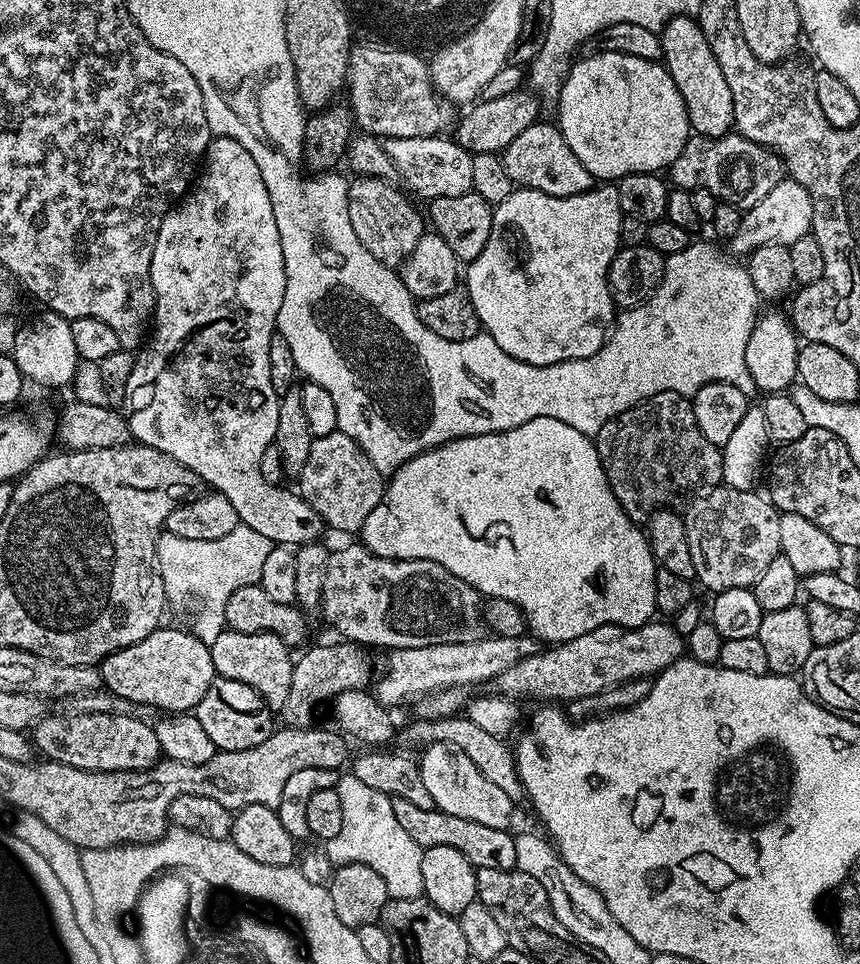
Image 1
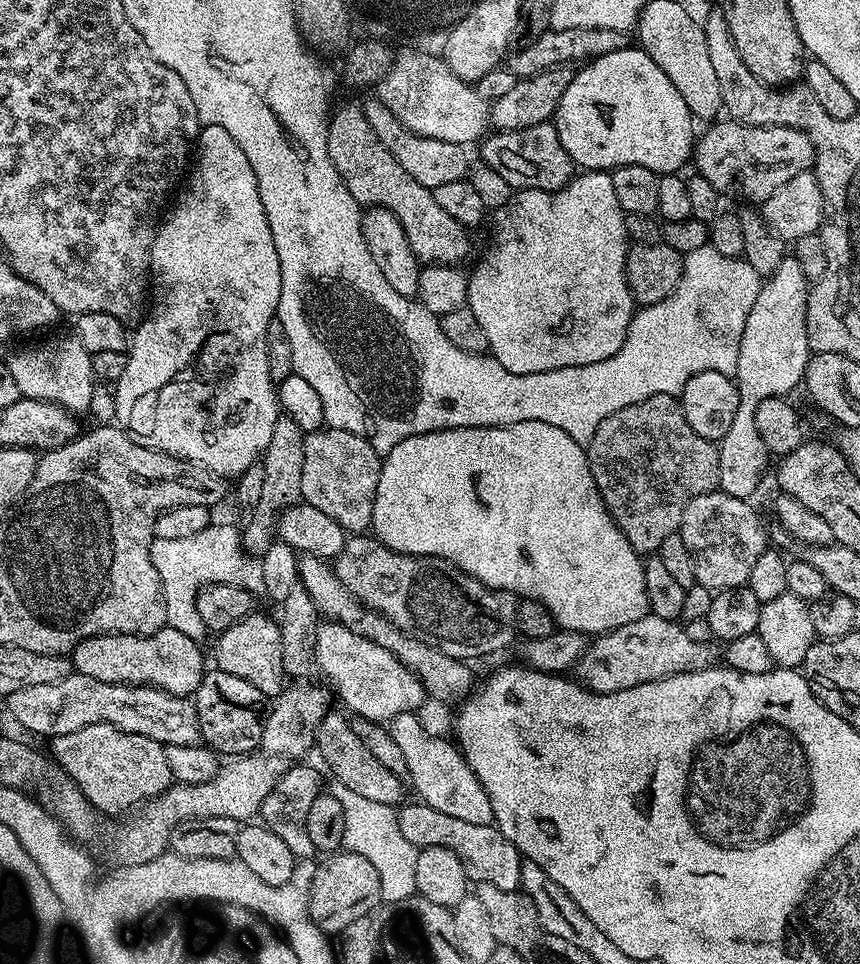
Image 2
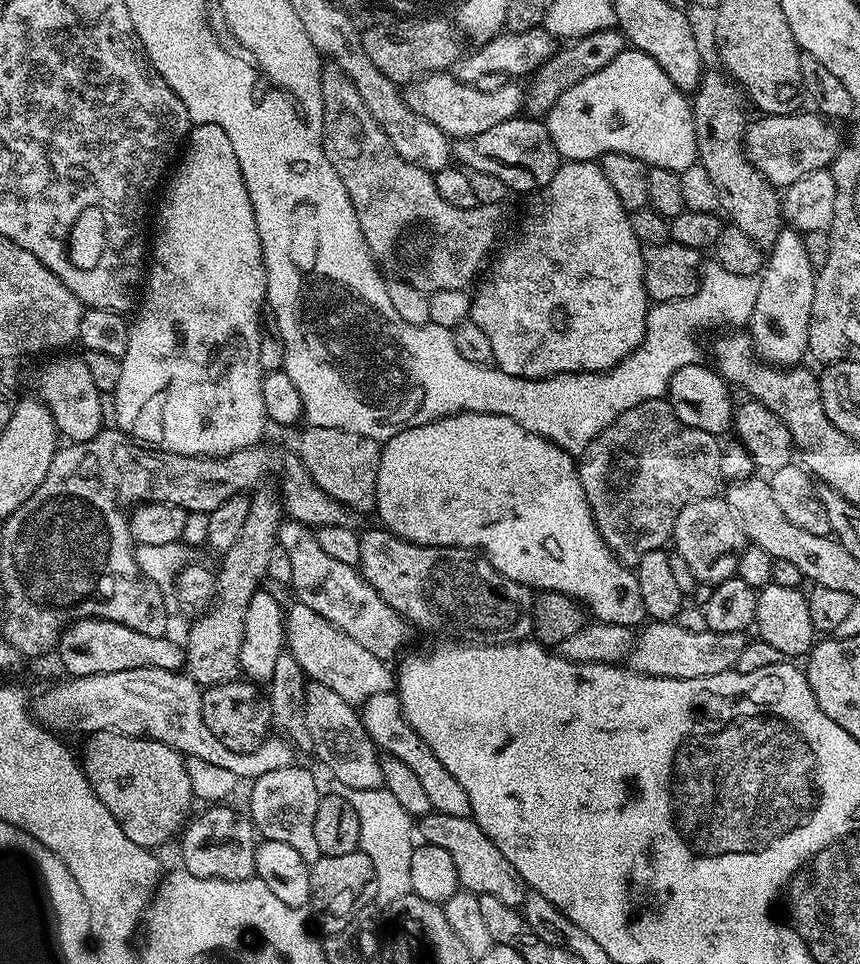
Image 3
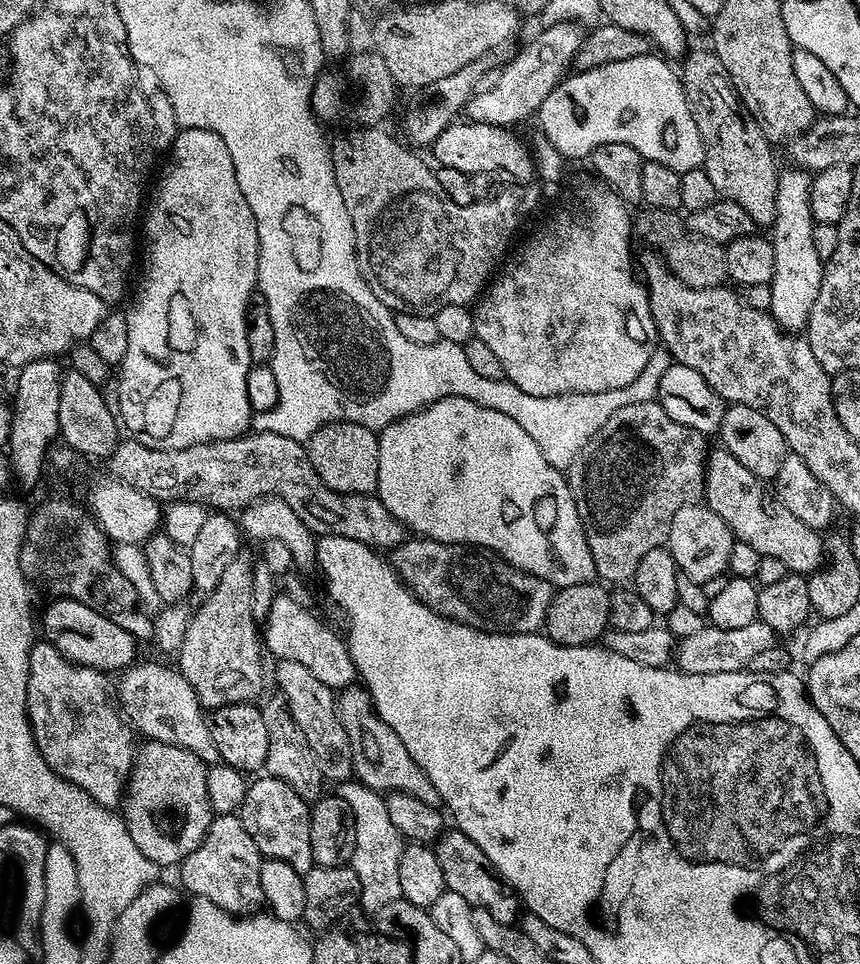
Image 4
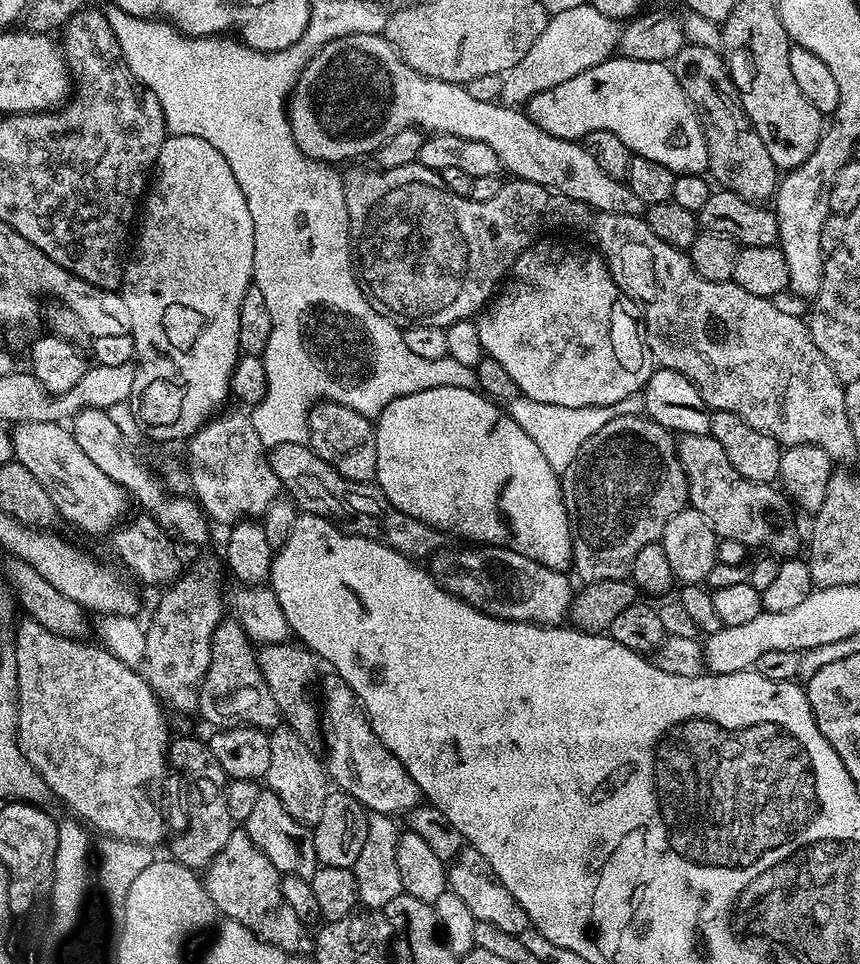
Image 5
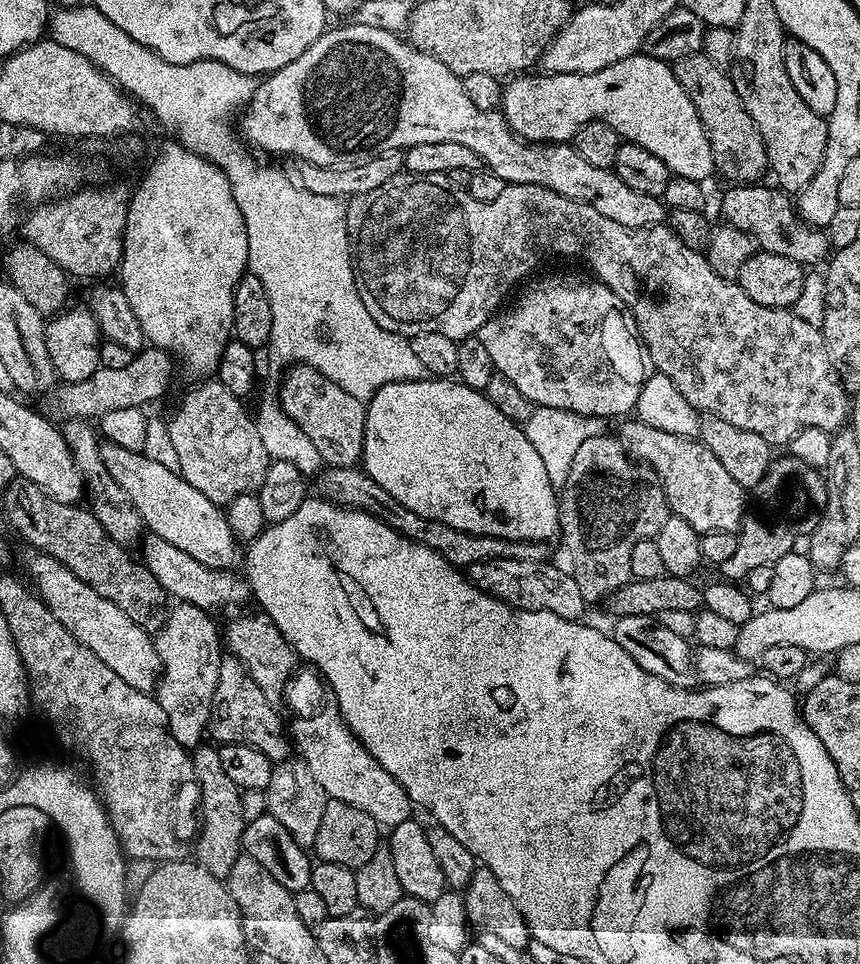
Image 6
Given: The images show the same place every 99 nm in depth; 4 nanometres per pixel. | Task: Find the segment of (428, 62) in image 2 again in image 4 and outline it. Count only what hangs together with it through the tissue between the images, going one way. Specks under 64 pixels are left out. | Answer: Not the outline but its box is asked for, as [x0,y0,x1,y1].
[466,20,585,128]

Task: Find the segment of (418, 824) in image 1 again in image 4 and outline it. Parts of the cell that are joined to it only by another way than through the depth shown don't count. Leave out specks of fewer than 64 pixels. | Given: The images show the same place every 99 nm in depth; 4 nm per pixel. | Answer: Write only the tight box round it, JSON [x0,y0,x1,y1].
[434,830,522,925]

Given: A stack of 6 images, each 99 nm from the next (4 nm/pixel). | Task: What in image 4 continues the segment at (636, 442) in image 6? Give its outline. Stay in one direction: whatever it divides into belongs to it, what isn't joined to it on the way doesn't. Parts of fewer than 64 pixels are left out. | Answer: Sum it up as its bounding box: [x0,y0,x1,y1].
[703,446,826,574]

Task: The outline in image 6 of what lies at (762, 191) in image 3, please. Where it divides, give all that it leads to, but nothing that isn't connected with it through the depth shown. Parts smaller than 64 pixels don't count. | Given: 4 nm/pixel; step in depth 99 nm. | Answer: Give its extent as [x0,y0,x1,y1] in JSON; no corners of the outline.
[672,54,769,183]

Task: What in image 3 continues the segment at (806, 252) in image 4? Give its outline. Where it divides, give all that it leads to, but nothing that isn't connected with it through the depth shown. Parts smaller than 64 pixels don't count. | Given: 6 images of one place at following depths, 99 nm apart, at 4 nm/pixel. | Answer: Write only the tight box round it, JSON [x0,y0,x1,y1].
[746,228,817,366]

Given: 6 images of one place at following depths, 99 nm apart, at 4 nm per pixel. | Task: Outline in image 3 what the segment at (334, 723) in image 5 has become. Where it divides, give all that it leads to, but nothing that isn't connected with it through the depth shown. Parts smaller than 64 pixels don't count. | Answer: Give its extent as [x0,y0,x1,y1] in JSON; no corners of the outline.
[359,691,472,816]

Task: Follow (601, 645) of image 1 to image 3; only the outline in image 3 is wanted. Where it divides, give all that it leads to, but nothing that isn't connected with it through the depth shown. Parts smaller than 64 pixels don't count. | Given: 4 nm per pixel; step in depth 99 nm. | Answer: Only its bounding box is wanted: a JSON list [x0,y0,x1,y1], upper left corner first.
[627,622,746,680]

